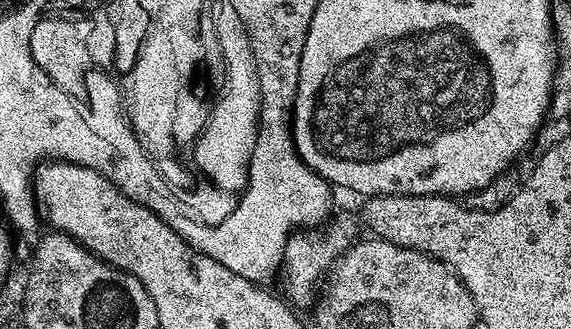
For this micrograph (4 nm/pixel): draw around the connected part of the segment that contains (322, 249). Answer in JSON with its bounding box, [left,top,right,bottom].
[277,213,361,310]

